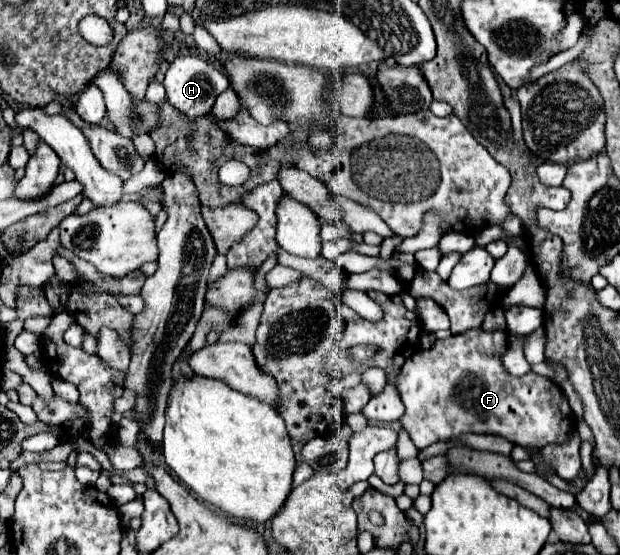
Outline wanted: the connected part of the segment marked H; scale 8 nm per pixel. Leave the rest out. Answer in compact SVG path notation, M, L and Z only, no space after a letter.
M178 56L168 72L166 72L166 78L164 78L164 88L166 88L166 96L168 96L168 102L178 108L180 112L188 114L190 118L198 118L198 116L204 116L208 110L212 110L214 102L216 102L216 96L220 92L224 92L226 88L230 86L228 78L216 70L210 62L198 58L198 56Z

